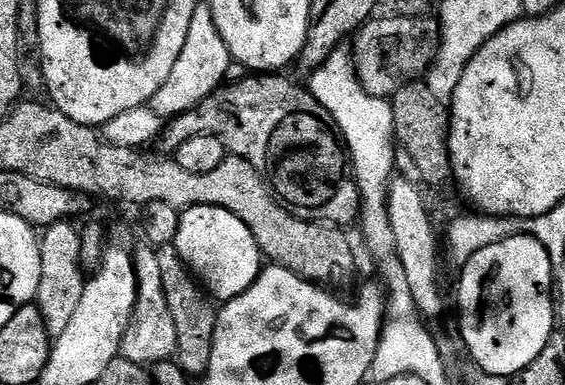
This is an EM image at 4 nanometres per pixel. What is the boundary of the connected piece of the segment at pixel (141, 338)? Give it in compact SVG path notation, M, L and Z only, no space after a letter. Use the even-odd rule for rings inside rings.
M143 245L140 251L136 250L134 257L135 275L139 279L139 300L135 302L135 317L131 321L131 328L123 338L122 358L144 365L174 360L179 349L177 325L173 321L169 301L165 299L165 285L161 279L161 261L158 254L147 245Z

